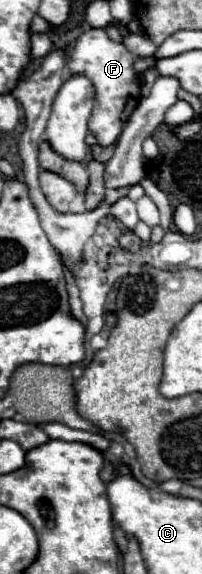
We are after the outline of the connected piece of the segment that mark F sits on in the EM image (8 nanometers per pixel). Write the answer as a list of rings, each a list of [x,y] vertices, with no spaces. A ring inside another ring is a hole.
[[[90,28],[78,36],[68,68],[72,76],[86,74],[86,78],[94,84],[96,100],[88,120],[88,130],[96,136],[100,146],[110,146],[116,142],[130,112],[140,102],[140,78],[134,74],[134,56],[120,42],[110,40],[102,28]]]

